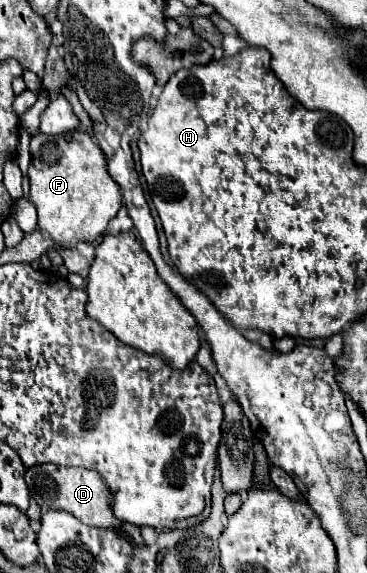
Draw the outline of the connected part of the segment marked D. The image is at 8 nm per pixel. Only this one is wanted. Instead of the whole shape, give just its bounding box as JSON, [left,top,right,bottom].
[25,464,119,528]

